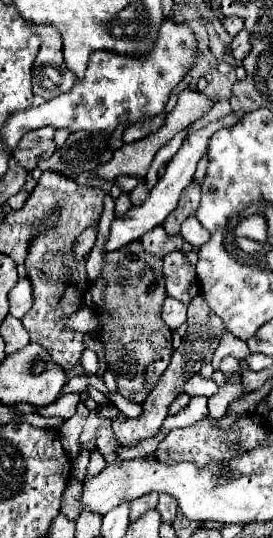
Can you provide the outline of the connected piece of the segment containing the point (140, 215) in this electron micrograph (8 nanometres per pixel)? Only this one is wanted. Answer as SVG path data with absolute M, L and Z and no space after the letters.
M233 112L233 114L229 114L227 118L223 118L223 120L215 122L215 124L209 124L207 128L203 128L203 130L191 134L191 136L183 142L183 146L179 148L179 152L177 152L177 154L171 158L171 162L167 164L165 174L159 178L159 182L157 182L155 188L151 190L149 198L147 198L141 206L131 206L123 216L115 216L115 220L111 222L109 238L107 238L105 246L103 246L103 250L105 250L105 252L119 250L119 248L123 248L123 246L129 244L129 242L139 240L147 230L151 230L151 228L155 228L155 226L161 226L161 224L165 222L165 218L167 218L167 216L173 212L173 208L177 206L177 200L179 200L179 194L183 192L183 188L193 180L193 174L195 174L195 168L197 168L197 162L199 162L201 156L205 154L207 144L209 144L209 138L213 136L213 132L219 130L219 128L223 128L223 126L231 126L231 124L235 124L239 118L241 118L241 114L235 114L235 112Z

